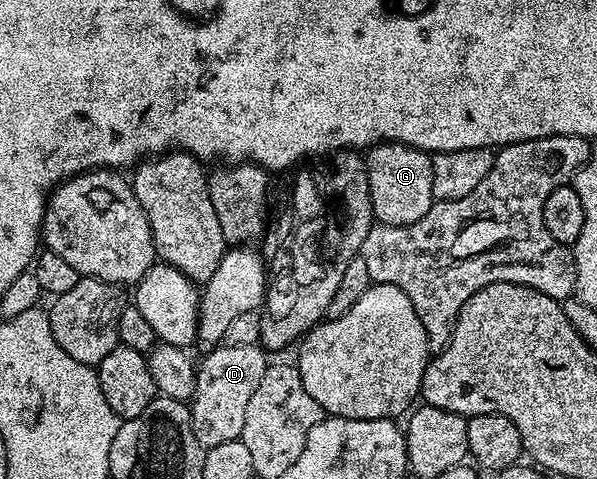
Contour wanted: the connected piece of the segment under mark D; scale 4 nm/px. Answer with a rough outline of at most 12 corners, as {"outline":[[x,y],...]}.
{"outline":[[212,347],[189,401],[204,449],[242,436],[269,355]]}

